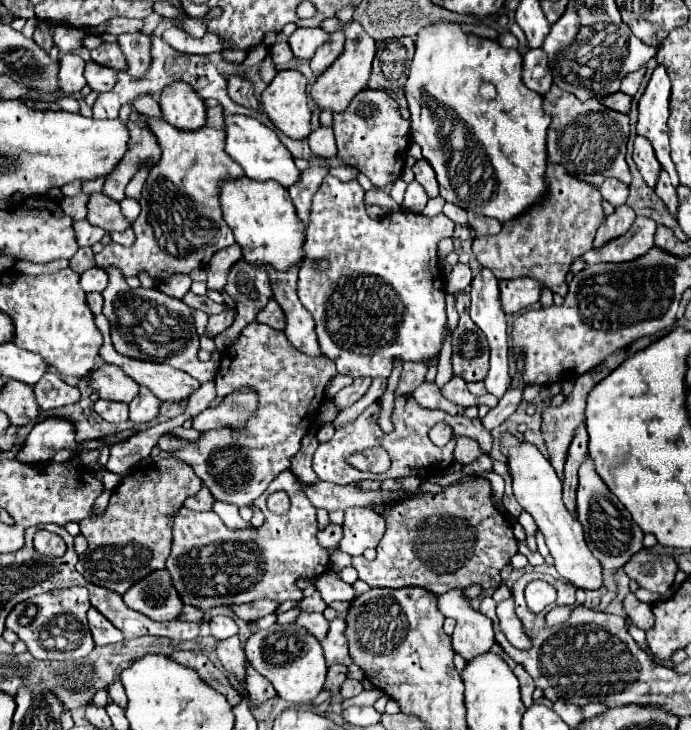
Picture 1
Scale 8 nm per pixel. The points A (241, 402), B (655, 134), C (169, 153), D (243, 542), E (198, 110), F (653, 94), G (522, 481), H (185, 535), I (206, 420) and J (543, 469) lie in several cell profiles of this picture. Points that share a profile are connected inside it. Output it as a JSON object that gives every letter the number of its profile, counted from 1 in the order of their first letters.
{"A":1,"B":2,"C":3,"D":4,"E":5,"F":2,"G":6,"H":4,"I":1,"J":6}

